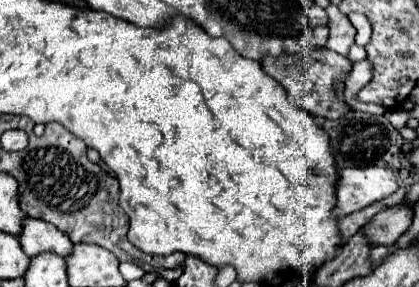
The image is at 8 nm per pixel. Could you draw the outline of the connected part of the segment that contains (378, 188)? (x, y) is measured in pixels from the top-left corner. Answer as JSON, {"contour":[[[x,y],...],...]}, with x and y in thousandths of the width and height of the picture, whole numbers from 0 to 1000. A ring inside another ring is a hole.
{"contour":[[[816,585],[802,634],[802,746],[840,746],[945,662],[945,606],[931,585]]]}

